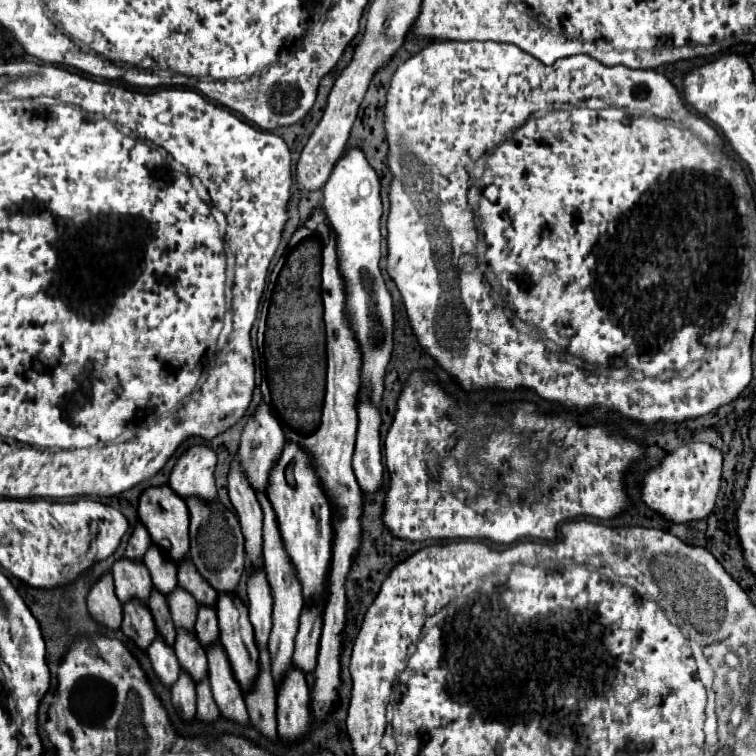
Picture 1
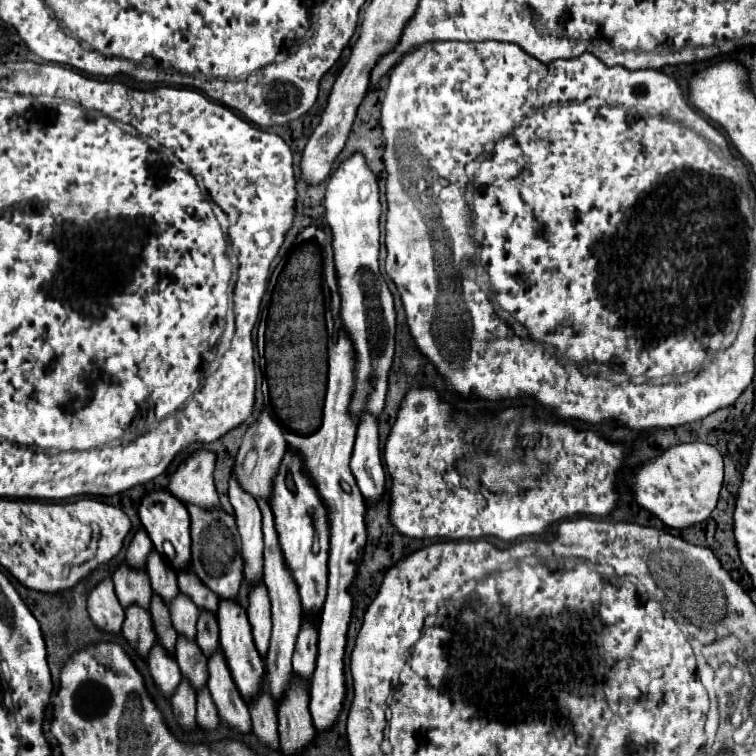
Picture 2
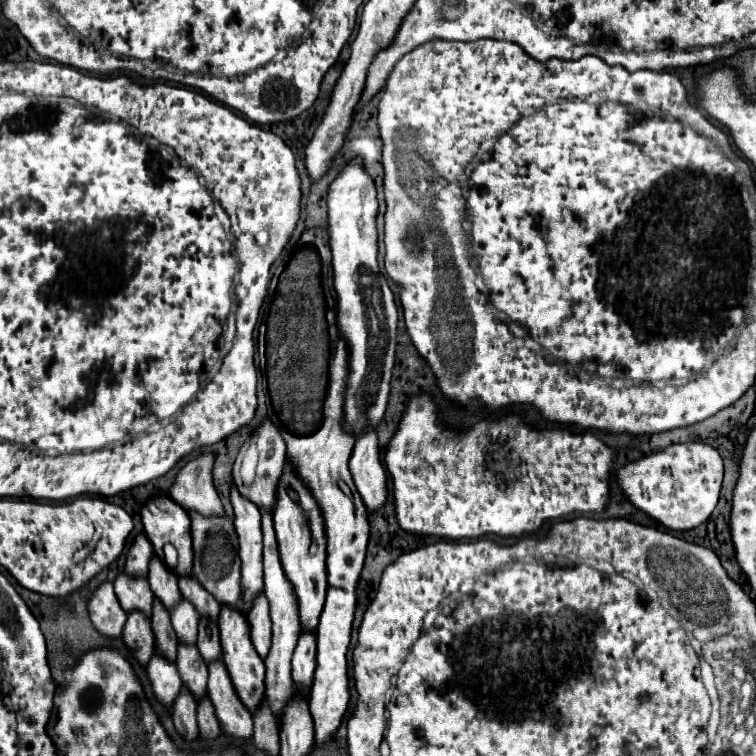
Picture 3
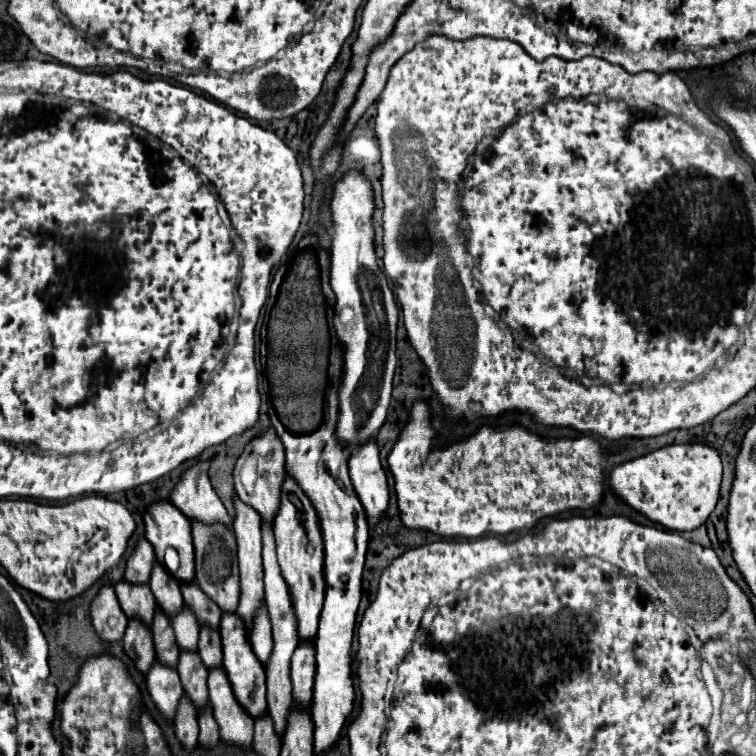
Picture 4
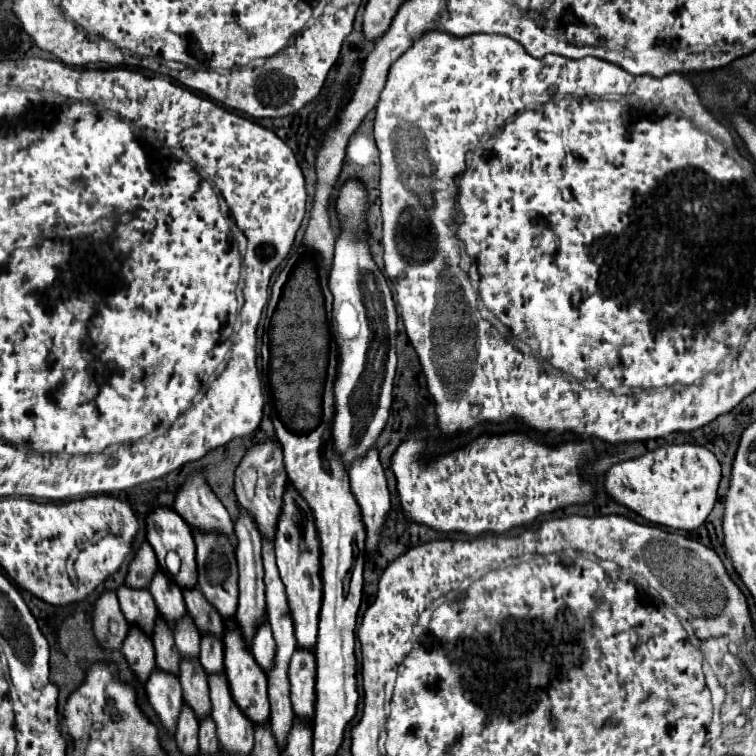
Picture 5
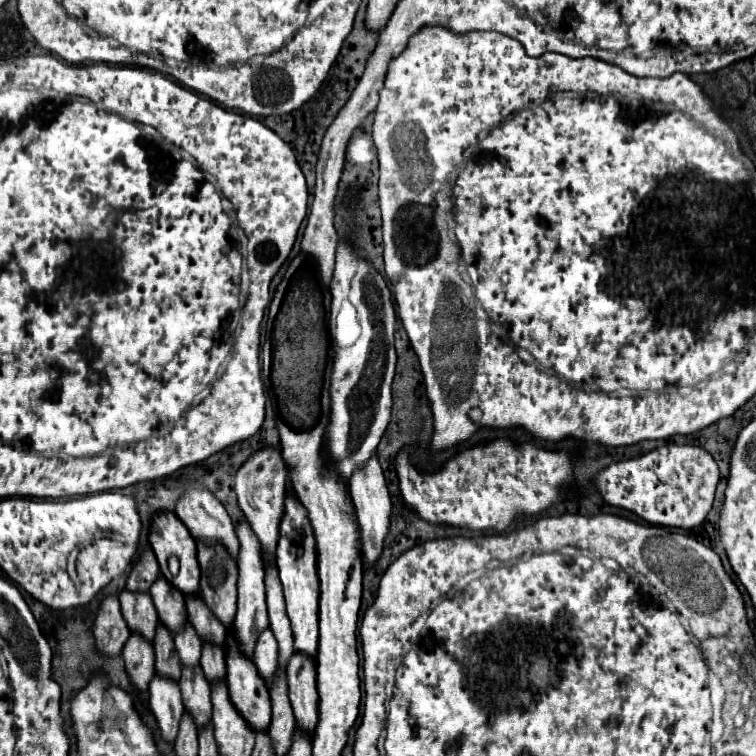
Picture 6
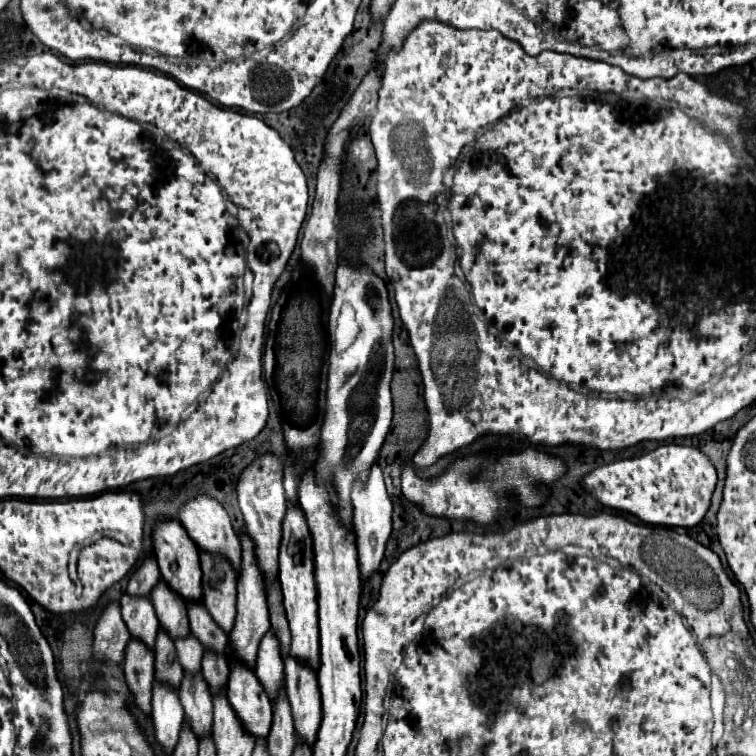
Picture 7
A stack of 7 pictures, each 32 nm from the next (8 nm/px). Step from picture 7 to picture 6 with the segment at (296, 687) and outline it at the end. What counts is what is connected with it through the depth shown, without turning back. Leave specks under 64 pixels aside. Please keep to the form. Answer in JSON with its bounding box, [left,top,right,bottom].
[286,656,318,736]

